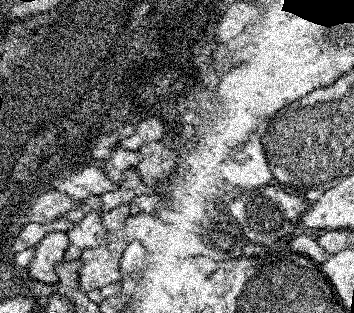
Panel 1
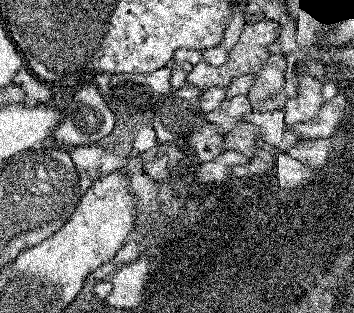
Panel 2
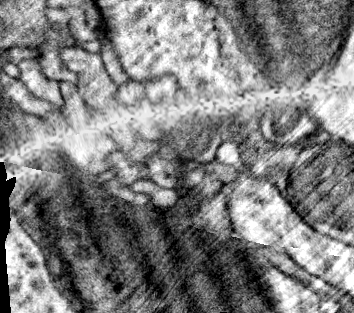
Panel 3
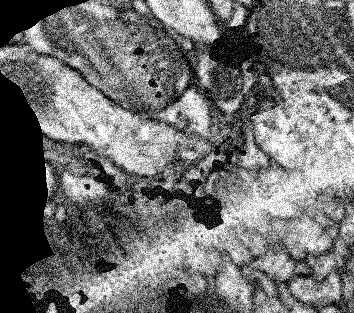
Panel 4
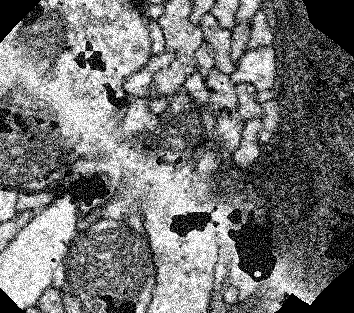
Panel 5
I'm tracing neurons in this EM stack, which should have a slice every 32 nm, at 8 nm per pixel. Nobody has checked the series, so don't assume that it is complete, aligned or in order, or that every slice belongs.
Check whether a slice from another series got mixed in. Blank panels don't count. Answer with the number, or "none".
none

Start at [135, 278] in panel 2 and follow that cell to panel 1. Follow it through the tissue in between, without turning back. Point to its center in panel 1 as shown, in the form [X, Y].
[238, 14]

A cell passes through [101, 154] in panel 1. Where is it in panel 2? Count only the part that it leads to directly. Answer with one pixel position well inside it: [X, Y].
[265, 160]

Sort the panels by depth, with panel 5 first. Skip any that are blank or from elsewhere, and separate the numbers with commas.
5, 3, 2, 4, 1

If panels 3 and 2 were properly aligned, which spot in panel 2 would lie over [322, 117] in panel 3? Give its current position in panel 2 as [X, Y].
[51, 126]

